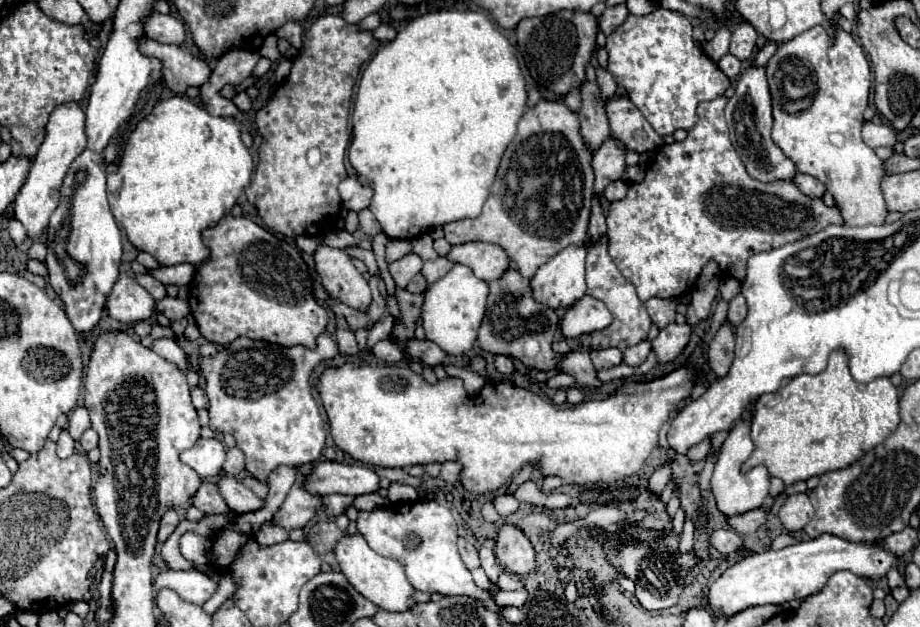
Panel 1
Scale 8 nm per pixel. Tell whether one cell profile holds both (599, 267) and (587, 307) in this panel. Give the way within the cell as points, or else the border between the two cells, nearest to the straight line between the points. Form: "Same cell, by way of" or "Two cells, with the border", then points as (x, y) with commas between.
Two cells, with the border (579, 337), (584, 334), (607, 329), (613, 322), (613, 314), (609, 311), (607, 305), (603, 301), (599, 301), (599, 299), (586, 294)

